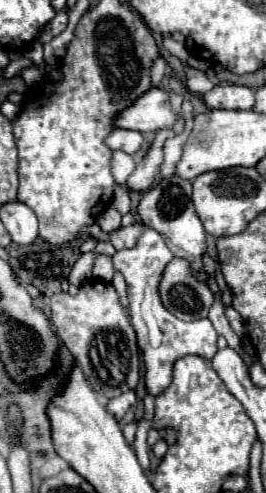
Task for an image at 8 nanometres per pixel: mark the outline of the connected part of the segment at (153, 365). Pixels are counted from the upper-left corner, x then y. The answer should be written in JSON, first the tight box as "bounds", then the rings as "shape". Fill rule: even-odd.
{"bounds":[113,228,217,396],"shape":[[[145,228],[143,236],[139,238],[139,244],[135,248],[115,252],[115,256],[113,256],[115,270],[121,272],[127,282],[129,316],[131,316],[131,324],[137,332],[137,344],[141,348],[143,364],[145,364],[145,386],[151,396],[163,394],[165,388],[171,384],[175,360],[179,360],[187,354],[211,360],[217,352],[217,332],[209,320],[183,322],[183,320],[175,318],[161,302],[159,282],[161,282],[163,270],[167,268],[167,264],[173,258],[175,256],[167,248],[163,238],[151,228]]]}

